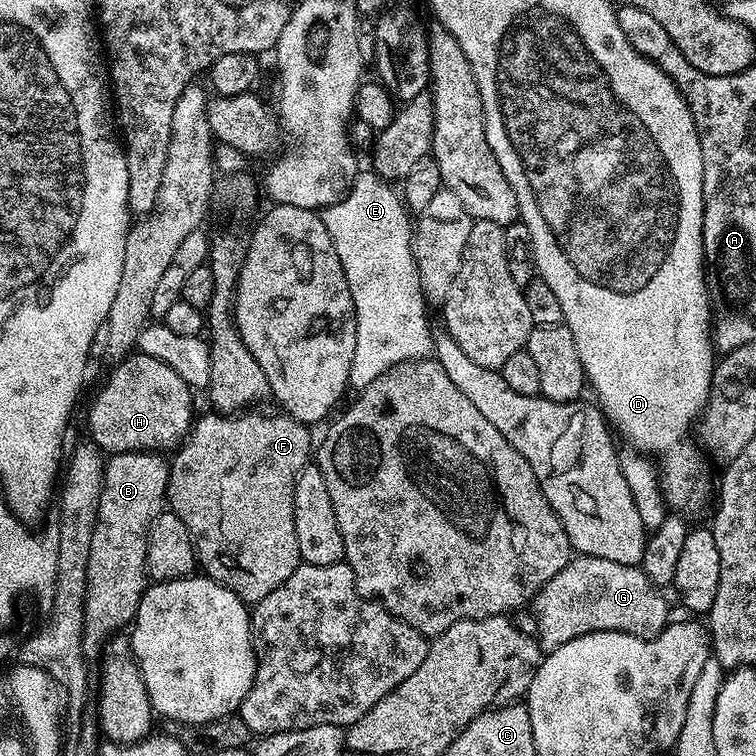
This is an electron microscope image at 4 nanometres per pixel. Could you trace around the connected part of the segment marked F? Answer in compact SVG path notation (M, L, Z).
M208 410L205 416L197 415L192 425L192 431L188 433L184 443L175 449L173 456L176 457L171 457L166 493L167 507L178 518L182 518L182 526L186 526L186 530L190 534L203 575L226 586L248 606L254 606L259 600L266 598L266 594L270 594L270 590L278 590L278 586L282 586L282 582L286 582L286 578L290 578L290 574L294 574L294 570L302 563L298 550L298 534L294 534L294 482L298 478L298 474L302 474L304 467L309 464L310 457L314 452L314 440L312 444L312 436L308 433L311 432L309 425L300 424L287 414L271 416L268 412L256 411L260 410L241 410L235 414L221 414L215 410Z

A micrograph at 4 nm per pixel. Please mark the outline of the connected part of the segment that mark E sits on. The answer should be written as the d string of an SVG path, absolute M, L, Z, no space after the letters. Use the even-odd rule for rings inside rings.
M357 171L355 180L342 199L323 209L322 219L334 242L338 262L346 274L350 286L350 298L354 302L356 315L356 337L354 338L354 362L350 366L349 389L359 390L370 386L374 378L391 372L407 360L423 360L434 352L434 331L428 325L428 314L424 291L420 285L420 271L416 255L412 253L414 224L405 207L401 193L391 183L381 180L375 171Z

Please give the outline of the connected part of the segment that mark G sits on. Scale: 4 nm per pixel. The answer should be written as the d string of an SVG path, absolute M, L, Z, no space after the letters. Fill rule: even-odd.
M573 555L566 566L546 586L532 597L530 609L536 615L535 635L539 643L545 649L551 650L557 644L565 644L582 634L591 632L628 632L643 640L649 640L651 636L657 636L662 629L669 627L668 604L659 587L650 582L650 578L644 572L643 567L630 564L610 562L606 558L594 558L593 556Z

